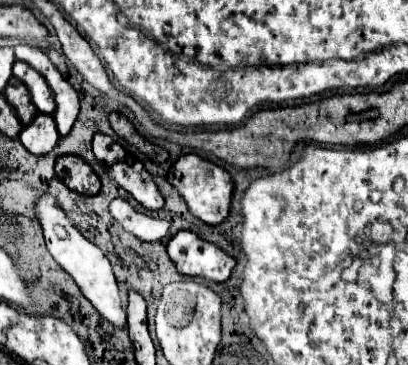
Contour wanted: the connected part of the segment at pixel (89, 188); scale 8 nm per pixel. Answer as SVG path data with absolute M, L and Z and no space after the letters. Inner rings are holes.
M60 156L56 160L56 174L70 190L76 190L80 194L92 196L92 194L98 194L100 190L98 176L78 156Z

